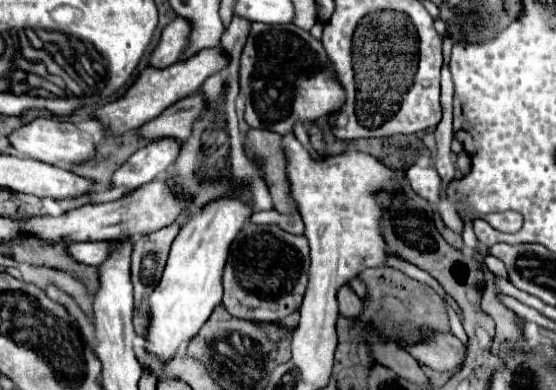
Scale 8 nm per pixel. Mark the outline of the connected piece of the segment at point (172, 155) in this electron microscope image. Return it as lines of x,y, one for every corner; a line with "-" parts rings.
159,137
151,141
141,151
133,153
125,165
121,165
113,175
115,187
141,187
141,183
149,183
157,175
165,173
179,157
181,143
173,137

